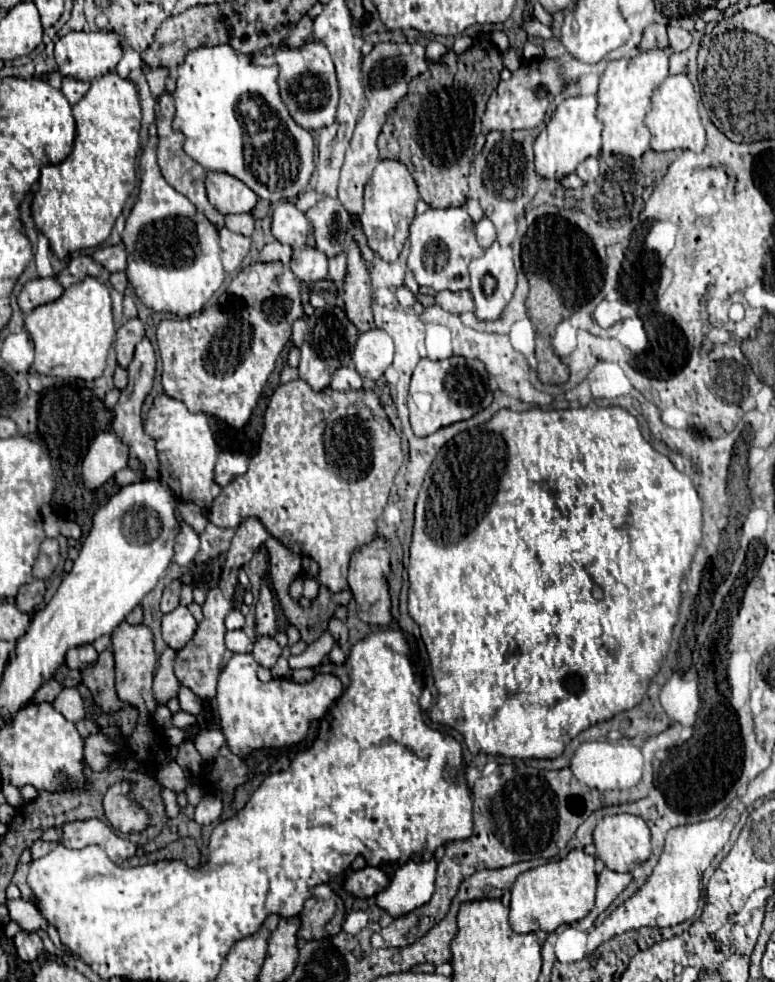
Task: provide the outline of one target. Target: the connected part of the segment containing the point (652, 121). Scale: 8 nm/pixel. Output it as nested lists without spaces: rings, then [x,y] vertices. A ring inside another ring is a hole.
[[[686,74],[668,76],[660,88],[654,92],[652,108],[644,118],[650,134],[652,134],[652,150],[668,152],[668,150],[692,150],[700,152],[706,146],[706,132],[698,114],[698,100],[694,94],[694,86]]]

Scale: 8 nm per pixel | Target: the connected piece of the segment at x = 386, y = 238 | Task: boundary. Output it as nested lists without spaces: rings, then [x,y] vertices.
[[[380,160],[372,178],[364,190],[364,212],[360,224],[368,236],[368,246],[384,262],[396,262],[404,242],[408,238],[408,228],[414,218],[414,206],[418,200],[418,188],[412,174],[398,160]]]

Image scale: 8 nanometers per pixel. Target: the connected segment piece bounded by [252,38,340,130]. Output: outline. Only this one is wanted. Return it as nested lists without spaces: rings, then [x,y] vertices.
[[[312,38],[308,40],[308,44],[304,44],[298,50],[288,52],[284,48],[278,48],[274,50],[274,54],[258,52],[252,58],[256,66],[272,66],[272,64],[278,66],[280,70],[278,86],[280,86],[282,102],[286,104],[286,108],[290,110],[290,116],[294,118],[294,122],[298,122],[298,126],[306,130],[320,130],[322,126],[330,126],[334,122],[340,90],[338,90],[334,62],[324,42],[318,42],[316,38]]]

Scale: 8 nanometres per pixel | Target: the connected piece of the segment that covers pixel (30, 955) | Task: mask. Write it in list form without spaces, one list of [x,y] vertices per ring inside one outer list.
[[[18,932],[14,936],[14,946],[22,962],[34,962],[42,954],[42,940],[36,932]]]

